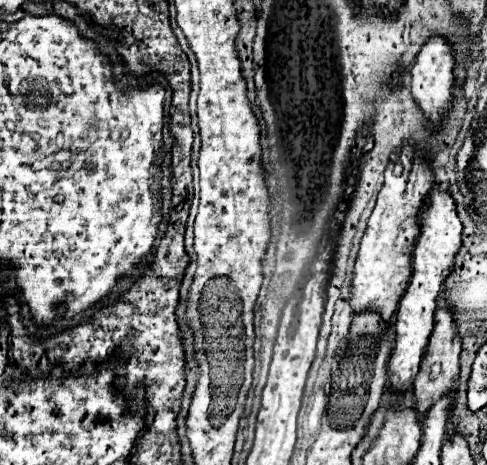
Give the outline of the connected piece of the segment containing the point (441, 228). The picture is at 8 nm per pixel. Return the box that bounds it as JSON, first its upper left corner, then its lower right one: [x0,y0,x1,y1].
[388,188,462,396]

